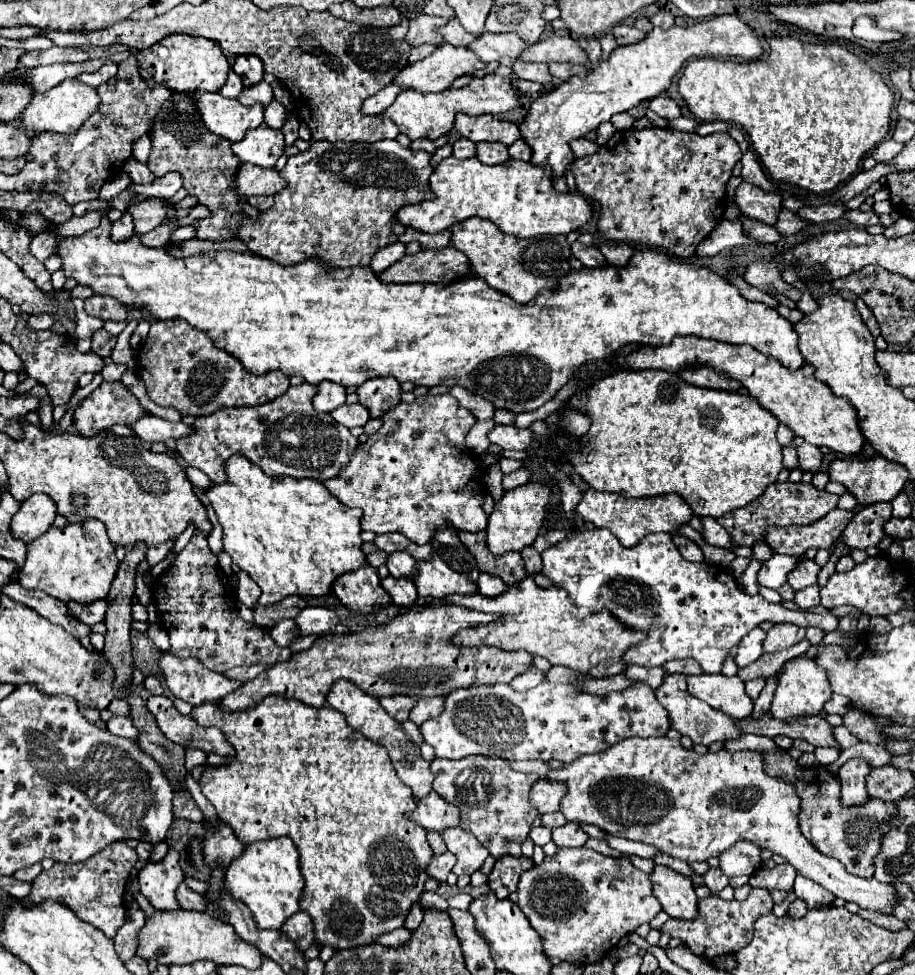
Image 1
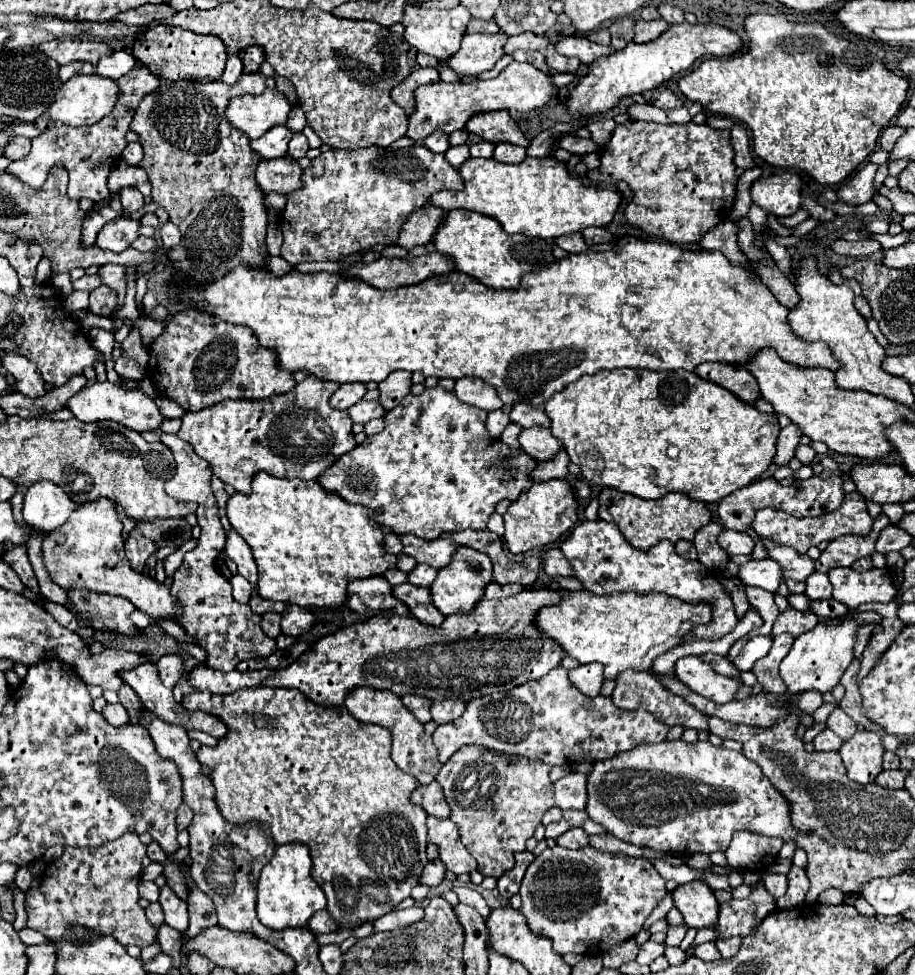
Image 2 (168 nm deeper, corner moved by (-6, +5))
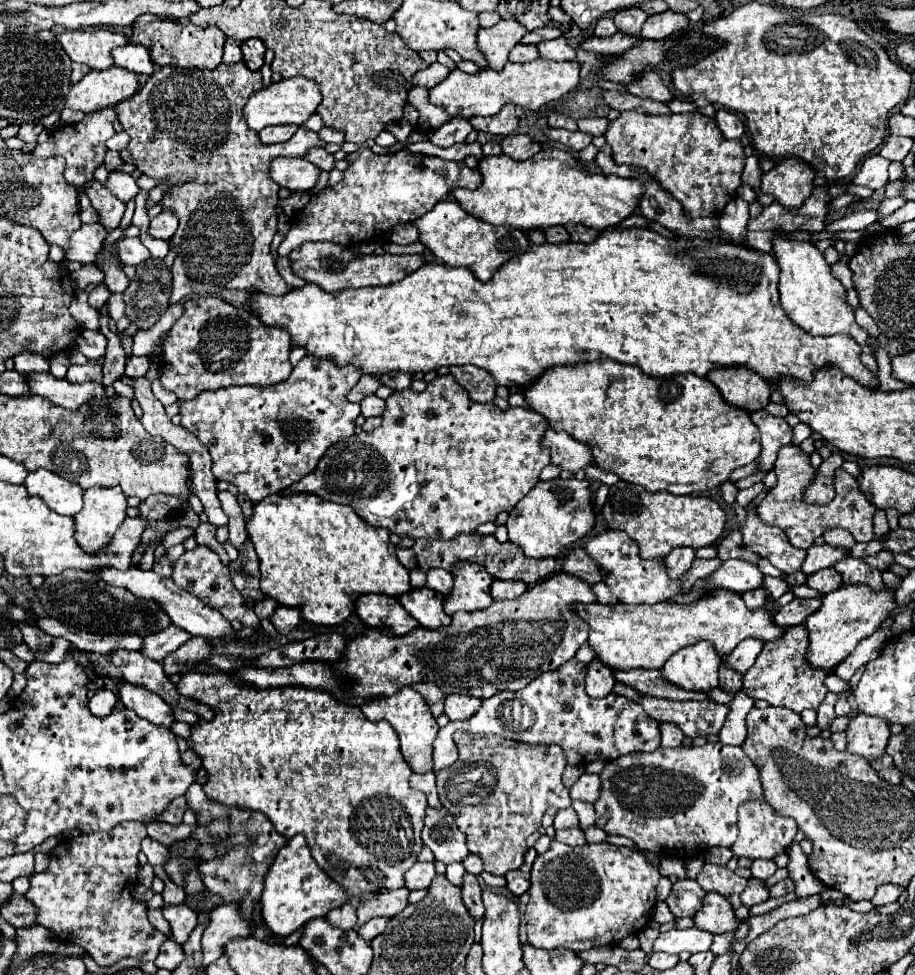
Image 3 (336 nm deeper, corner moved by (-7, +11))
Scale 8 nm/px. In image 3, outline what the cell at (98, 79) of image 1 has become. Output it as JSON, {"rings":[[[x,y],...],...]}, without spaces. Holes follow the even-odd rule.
{"rings":[[[127,43],[125,47],[117,47],[113,51],[113,59],[115,59],[115,65],[129,69],[133,73],[139,73],[139,75],[151,75],[155,71],[155,63],[153,63],[147,47],[143,47],[143,45]]]}

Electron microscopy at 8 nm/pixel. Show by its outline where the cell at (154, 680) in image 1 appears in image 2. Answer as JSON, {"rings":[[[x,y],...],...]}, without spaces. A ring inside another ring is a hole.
{"rings":[[[164,655],[164,657],[160,657],[158,661],[156,661],[156,667],[158,667],[158,673],[160,673],[160,679],[162,679],[162,683],[166,685],[166,687],[174,687],[176,685],[176,681],[180,679],[180,675],[182,675],[182,657],[180,655]]]}

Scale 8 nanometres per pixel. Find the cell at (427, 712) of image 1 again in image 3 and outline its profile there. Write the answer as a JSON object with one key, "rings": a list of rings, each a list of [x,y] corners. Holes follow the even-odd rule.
{"rings":[[[447,695],[445,699],[445,715],[451,721],[465,721],[471,715],[475,715],[475,711],[479,711],[481,707],[481,699],[475,699],[471,695]]]}

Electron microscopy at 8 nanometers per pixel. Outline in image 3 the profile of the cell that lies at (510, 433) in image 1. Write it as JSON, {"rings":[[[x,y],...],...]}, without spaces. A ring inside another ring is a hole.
{"rings":[[[549,429],[543,439],[543,447],[551,449],[553,465],[567,469],[573,475],[581,475],[585,467],[593,465],[591,449],[587,445],[575,441],[569,433]]]}

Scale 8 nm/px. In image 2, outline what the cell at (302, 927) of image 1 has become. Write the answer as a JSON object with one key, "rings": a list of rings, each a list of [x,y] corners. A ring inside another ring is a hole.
{"rings":[[[318,911],[314,913],[314,917],[310,917],[308,925],[306,925],[314,935],[322,935],[322,933],[330,933],[330,931],[336,931],[338,925],[336,921],[326,913],[326,911]]]}

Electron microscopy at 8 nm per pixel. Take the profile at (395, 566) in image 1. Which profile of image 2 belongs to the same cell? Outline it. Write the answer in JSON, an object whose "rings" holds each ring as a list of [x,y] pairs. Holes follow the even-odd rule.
{"rings":[[[418,563],[410,573],[408,573],[408,583],[418,585],[418,587],[430,587],[436,579],[436,569],[426,565],[426,563]]]}

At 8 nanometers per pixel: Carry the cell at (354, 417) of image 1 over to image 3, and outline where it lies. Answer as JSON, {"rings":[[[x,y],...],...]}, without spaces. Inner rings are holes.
{"rings":[[[371,395],[361,401],[363,417],[379,417],[379,415],[383,415],[383,409],[385,409],[385,399],[379,399],[377,395]]]}

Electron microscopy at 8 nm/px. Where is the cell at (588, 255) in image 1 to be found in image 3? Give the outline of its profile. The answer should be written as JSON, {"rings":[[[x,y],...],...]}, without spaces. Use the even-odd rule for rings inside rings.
{"rings":[[[561,225],[547,227],[547,229],[543,229],[543,233],[545,233],[547,243],[565,243],[565,241],[569,241],[569,233]]]}

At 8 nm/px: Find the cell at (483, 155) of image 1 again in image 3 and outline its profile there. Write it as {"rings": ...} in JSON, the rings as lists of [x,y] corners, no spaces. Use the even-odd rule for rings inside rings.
{"rings":[[[509,135],[501,141],[501,149],[505,155],[517,161],[525,161],[525,159],[531,159],[535,153],[539,153],[541,145],[533,141],[529,135]]]}

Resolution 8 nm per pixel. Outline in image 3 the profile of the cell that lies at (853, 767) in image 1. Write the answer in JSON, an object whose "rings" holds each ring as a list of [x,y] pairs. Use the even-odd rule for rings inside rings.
{"rings":[[[859,713],[849,721],[847,727],[847,751],[861,755],[865,759],[875,759],[885,753],[889,743],[889,723],[885,719],[875,719],[873,715]]]}

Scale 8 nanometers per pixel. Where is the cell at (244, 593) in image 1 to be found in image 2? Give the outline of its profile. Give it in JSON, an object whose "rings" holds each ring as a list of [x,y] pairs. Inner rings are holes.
{"rings":[[[232,529],[230,535],[226,537],[226,547],[224,547],[226,555],[238,565],[238,573],[250,581],[250,585],[258,583],[258,569],[252,557],[252,549],[246,545],[246,541],[242,541],[242,537]]]}

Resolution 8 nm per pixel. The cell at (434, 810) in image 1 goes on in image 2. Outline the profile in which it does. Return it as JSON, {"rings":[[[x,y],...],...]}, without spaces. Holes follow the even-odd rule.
{"rings":[[[432,781],[430,785],[418,785],[418,789],[412,795],[412,803],[420,805],[432,817],[438,817],[438,819],[450,817],[450,807],[446,805],[442,787],[436,781]]]}

